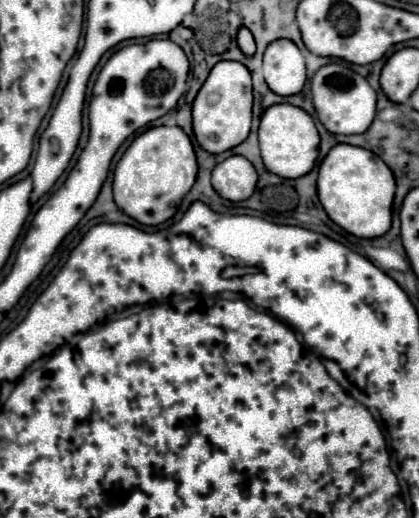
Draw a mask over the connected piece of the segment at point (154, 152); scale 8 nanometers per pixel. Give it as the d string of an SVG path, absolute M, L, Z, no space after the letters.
M157 126L139 134L125 150L113 174L115 204L133 220L155 226L169 220L197 176L197 158L189 136L179 126Z

